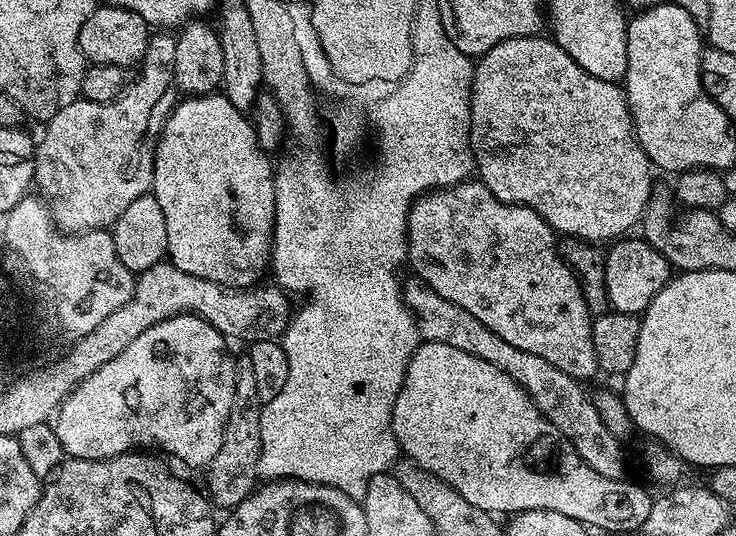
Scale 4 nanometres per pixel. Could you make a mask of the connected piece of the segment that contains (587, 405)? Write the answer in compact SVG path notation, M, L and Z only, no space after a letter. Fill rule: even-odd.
M423 282L415 283L403 285L404 301L408 303L408 308L416 320L421 341L449 344L457 350L466 350L466 354L474 354L474 358L482 358L482 362L490 362L490 366L498 366L498 370L510 374L510 378L514 378L514 382L522 386L534 406L538 406L541 414L568 439L570 446L578 450L580 457L591 468L598 470L598 474L615 480L625 479L629 475L624 452L620 449L623 448L621 441L617 440L614 434L610 434L610 430L606 430L606 422L602 422L602 414L598 414L595 399L580 389L583 388L581 381L558 370L558 366L546 362L546 358L538 354L530 354L518 350L518 346L510 346L506 338L498 338L498 334L494 334L490 326L478 322L478 318L462 310L462 306L454 306L454 302L442 298L442 294L438 294Z

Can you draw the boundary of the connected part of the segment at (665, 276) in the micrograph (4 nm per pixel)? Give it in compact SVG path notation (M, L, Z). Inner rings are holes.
M621 238L605 251L604 277L611 311L640 316L668 285L674 275L674 269L670 261L660 253L659 248L655 248L643 238L632 239Z

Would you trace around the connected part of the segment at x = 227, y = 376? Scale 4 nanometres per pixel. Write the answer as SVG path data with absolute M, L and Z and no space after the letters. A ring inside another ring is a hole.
M181 314L178 316L171 316L166 318L162 322L158 322L154 326L150 326L146 330L142 330L142 334L138 334L138 338L134 338L134 342L130 342L130 346L126 346L126 350L122 350L122 354L118 354L116 358L110 358L108 362L103 364L101 368L94 370L86 379L81 382L71 394L64 400L64 403L60 406L60 411L56 413L54 417L54 427L56 433L58 434L58 442L62 442L64 447L65 457L74 459L74 460L109 460L112 456L123 456L126 452L131 452L133 450L156 450L152 448L161 448L164 452L169 452L176 460L181 460L184 464L189 464L192 468L203 469L210 461L214 458L214 454L218 454L218 449L222 447L222 430L226 430L226 418L230 418L230 402L234 402L234 382L236 381L236 360L234 356L231 356L228 353L228 344L229 341L226 339L223 334L218 330L214 330L214 326L210 326L210 322L206 322L200 316L194 316L191 314Z

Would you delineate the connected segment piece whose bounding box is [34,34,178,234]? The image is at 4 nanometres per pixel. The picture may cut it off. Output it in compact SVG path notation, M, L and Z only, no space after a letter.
M156 34L149 39L148 53L139 65L140 77L119 98L109 104L99 104L78 98L70 106L62 106L54 118L47 121L48 133L36 144L36 174L34 188L52 211L52 221L61 232L75 234L111 229L112 225L134 202L152 187L152 167L156 157L156 143L168 116L178 103L178 89L174 74L174 46L176 36Z

